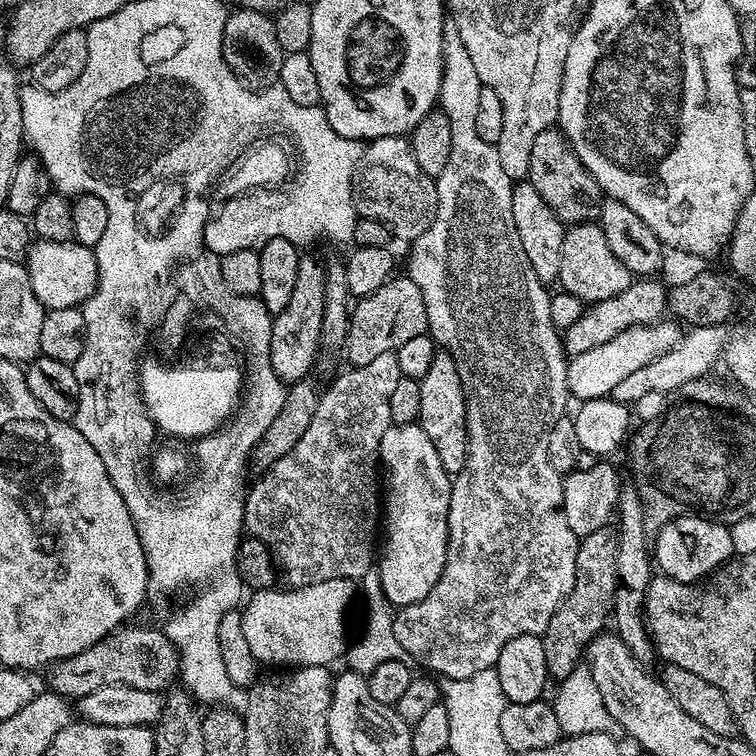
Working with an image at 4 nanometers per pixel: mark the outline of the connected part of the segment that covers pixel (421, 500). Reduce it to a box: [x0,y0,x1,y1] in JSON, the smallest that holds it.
[378,423,453,609]

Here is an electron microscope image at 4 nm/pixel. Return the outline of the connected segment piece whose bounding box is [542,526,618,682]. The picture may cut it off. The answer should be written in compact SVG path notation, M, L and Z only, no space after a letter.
M605 526L594 530L594 534L583 537L578 546L576 555L576 577L570 594L560 604L559 610L550 618L550 626L544 631L544 645L546 646L546 666L549 677L553 681L561 682L570 675L577 665L581 663L589 642L605 631L604 623L609 623L612 616L612 603L616 593L616 579L618 578L618 538L615 527Z

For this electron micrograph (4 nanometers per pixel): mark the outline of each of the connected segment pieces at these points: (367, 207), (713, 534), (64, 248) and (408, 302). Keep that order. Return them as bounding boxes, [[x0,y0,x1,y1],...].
[[352,136,440,242],[654,516,734,584],[26,240,99,310],[342,274,427,368]]

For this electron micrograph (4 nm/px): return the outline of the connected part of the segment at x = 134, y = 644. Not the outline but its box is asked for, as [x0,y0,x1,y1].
[47,626,180,698]

